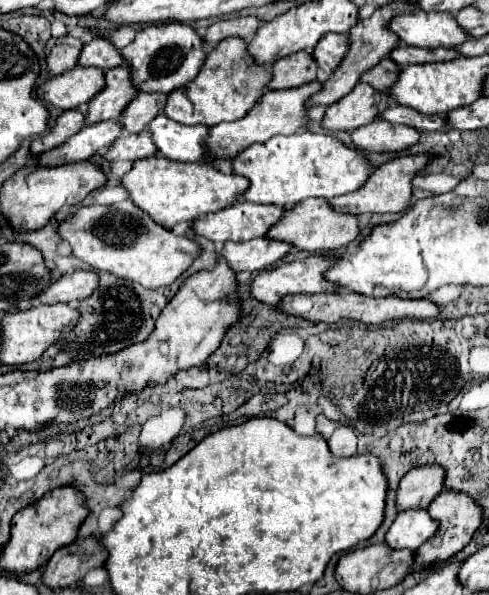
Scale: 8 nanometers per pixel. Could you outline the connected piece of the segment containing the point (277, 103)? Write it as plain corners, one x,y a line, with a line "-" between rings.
309,82
289,90
267,90
259,98
259,104
251,112
247,112
247,116
243,116
241,120
221,122
209,128
209,136
205,140
207,158
235,158
239,152
243,152
251,144
261,144
277,134
293,134
299,128
305,128
309,122
305,102
319,90
321,90
321,82

